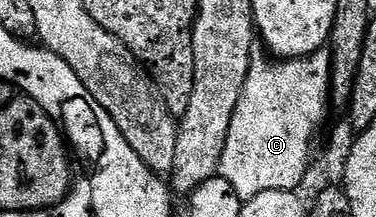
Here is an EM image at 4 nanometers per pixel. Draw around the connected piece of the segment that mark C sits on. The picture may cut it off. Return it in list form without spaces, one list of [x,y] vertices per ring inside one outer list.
[[[328,49],[317,50],[306,58],[274,60],[264,57],[254,57],[249,65],[239,104],[235,104],[235,116],[231,116],[231,128],[219,169],[220,177],[225,178],[243,200],[259,196],[259,192],[298,189],[297,185],[304,180],[305,169],[309,166],[309,145],[313,142],[313,133],[324,120],[325,113],[331,110],[333,56]]]

